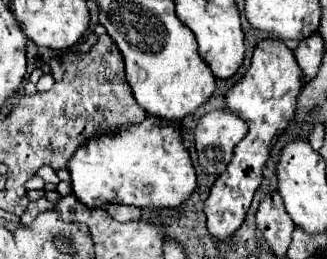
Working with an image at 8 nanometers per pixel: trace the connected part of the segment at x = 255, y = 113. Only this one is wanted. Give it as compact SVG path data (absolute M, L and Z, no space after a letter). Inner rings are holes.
M266 39L258 43L248 73L226 93L226 107L246 121L250 133L234 147L234 157L228 163L224 175L212 185L210 197L204 203L208 217L208 231L214 241L230 239L246 219L246 211L252 203L254 191L262 181L262 169L268 161L272 139L278 137L290 123L296 111L296 97L302 89L302 71L294 53L282 43Z

